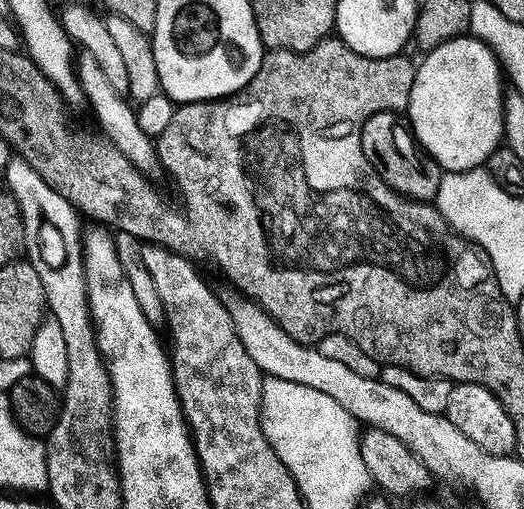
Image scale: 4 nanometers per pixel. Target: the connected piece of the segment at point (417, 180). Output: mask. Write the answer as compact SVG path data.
M385 110L373 114L362 129L362 147L372 168L376 168L388 188L392 188L401 198L409 198L412 202L437 203L444 171L437 160L418 145L418 137L401 113Z

